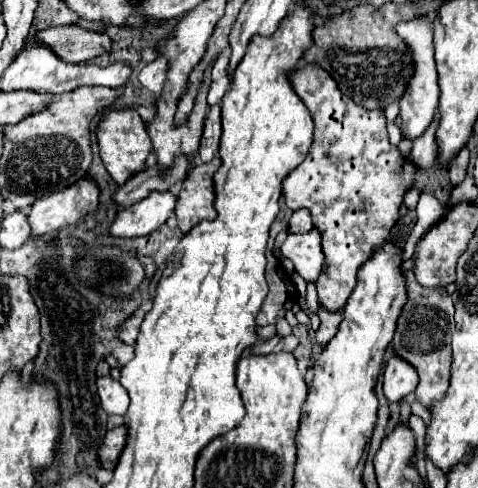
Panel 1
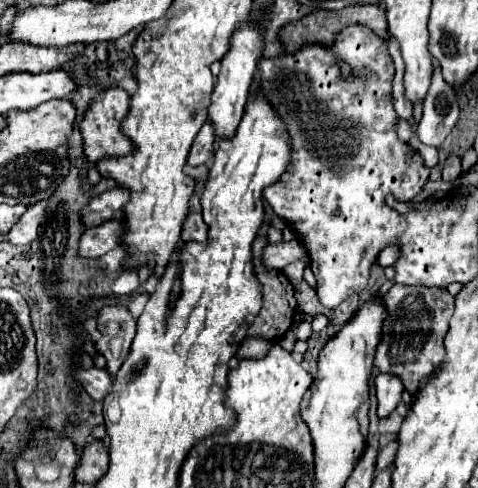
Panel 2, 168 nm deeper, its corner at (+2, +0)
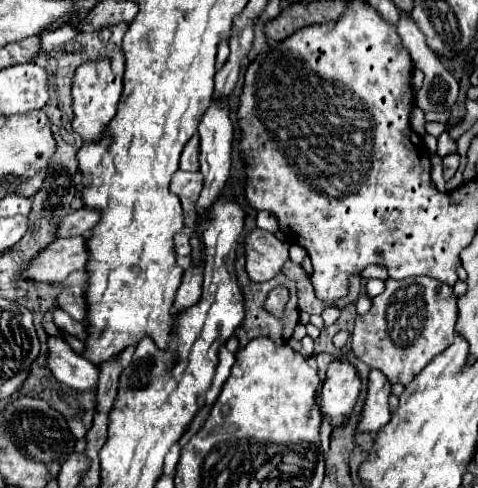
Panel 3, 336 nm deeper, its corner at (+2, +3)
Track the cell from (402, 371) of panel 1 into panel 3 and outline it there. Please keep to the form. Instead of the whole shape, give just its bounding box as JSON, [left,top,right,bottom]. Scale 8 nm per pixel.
[357,371,391,433]

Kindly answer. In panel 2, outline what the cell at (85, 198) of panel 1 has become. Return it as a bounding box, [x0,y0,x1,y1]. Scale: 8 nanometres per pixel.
[7,200,49,244]

